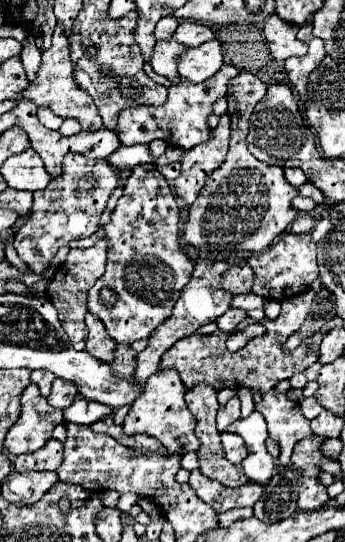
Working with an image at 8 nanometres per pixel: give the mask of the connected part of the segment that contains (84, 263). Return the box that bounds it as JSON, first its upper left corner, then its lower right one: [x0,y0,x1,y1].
[47,241,107,351]

